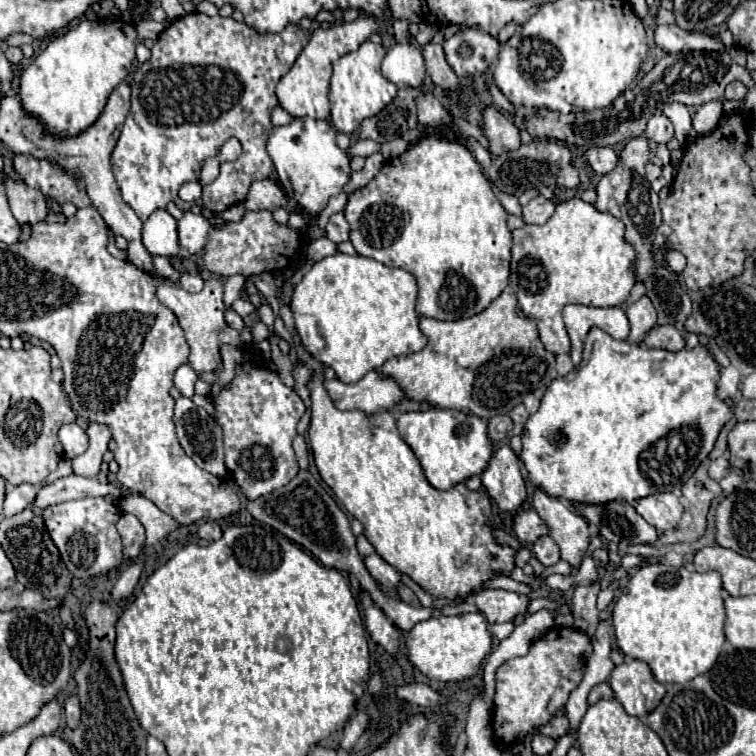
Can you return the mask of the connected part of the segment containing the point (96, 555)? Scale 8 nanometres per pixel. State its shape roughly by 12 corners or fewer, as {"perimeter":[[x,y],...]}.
{"perimeter":[[116,504],[44,508],[64,564],[86,580],[126,564]]}

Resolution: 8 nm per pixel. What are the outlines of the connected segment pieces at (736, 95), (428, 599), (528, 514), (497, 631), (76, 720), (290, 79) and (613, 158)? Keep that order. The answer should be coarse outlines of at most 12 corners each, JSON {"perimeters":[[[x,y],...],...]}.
{"perimeters":[[[730,82],[726,86],[726,100],[740,100],[748,88],[742,82]],[[405,574],[401,582],[416,594],[423,607],[432,608],[434,599]],[[530,508],[512,514],[512,530],[522,544],[548,534]],[[489,624],[488,629],[498,640],[512,634],[514,624]],[[68,696],[64,714],[70,728],[80,724],[80,700]],[[376,20],[316,28],[278,82],[294,118],[330,116],[332,62],[376,32]],[[590,148],[586,158],[596,174],[618,164],[612,148]]]}

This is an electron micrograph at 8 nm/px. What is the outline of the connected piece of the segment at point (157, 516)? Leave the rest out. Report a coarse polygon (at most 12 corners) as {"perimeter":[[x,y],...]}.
{"perimeter":[[140,496],[120,500],[146,528],[146,546],[166,540],[182,524]]}

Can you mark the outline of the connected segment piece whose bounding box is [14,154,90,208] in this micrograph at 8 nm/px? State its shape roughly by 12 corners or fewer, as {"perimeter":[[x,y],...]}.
{"perimeter":[[14,156],[16,174],[58,204],[90,206],[82,182],[34,156]]}

